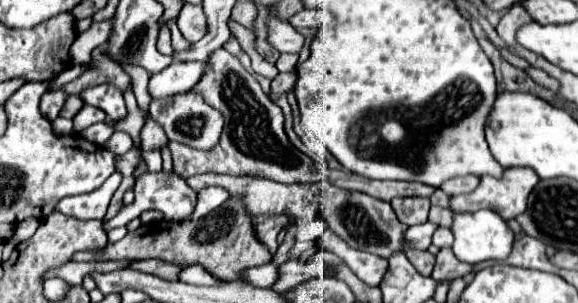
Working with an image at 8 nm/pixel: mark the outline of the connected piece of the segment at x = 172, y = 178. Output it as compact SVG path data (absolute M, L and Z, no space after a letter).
M146 173L142 177L136 179L134 183L134 201L130 205L124 205L118 215L108 221L104 227L106 231L112 229L112 227L122 227L122 225L128 225L132 219L140 217L144 211L150 211L150 209L156 209L156 211L162 211L166 215L168 221L186 221L190 217L190 213L194 211L194 205L196 205L196 197L198 193L194 189L190 189L186 185L184 179L180 179L176 173Z

